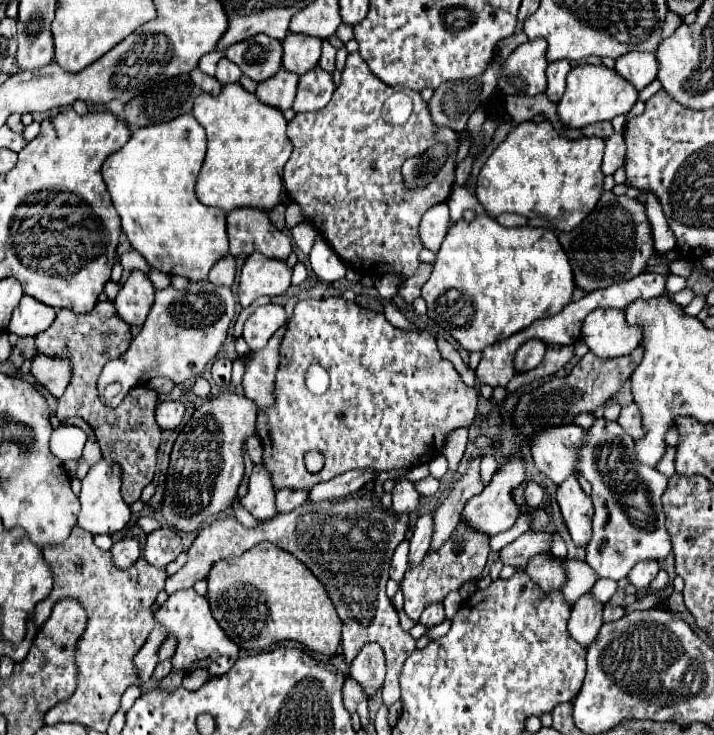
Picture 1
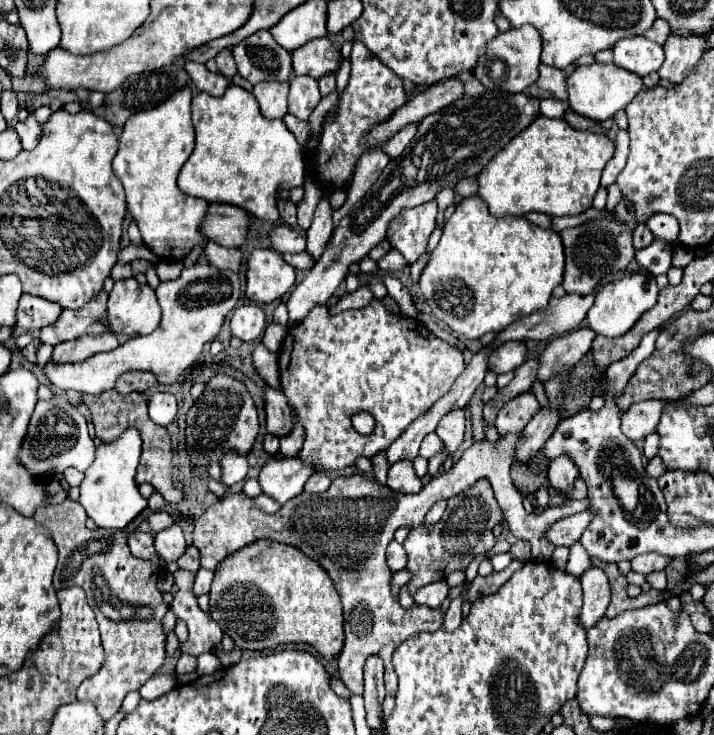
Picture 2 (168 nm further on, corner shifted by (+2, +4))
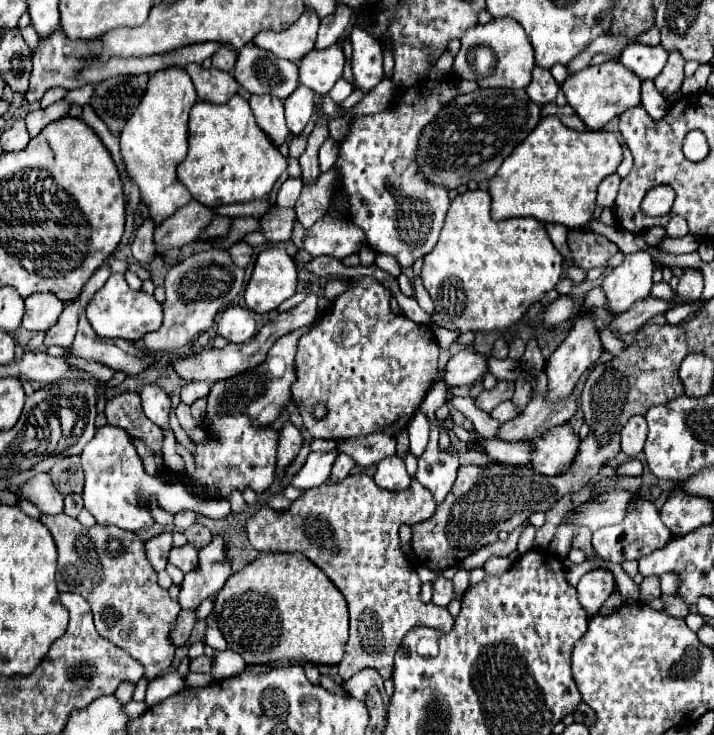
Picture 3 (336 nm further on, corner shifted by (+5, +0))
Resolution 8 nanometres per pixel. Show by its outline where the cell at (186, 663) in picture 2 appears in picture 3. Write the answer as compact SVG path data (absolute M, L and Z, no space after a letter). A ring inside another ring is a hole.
M201 655L197 659L191 661L189 665L189 671L199 671L199 673L211 673L211 665L213 665L213 657L207 657L207 655Z

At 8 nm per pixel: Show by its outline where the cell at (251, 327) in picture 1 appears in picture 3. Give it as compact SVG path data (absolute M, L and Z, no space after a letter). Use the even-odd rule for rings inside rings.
M239 305L227 307L217 321L217 335L225 337L231 343L247 343L255 335L255 319L249 309Z

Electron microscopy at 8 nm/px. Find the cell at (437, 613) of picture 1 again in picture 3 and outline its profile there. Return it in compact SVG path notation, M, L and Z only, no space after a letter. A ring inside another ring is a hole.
M439 577L435 583L433 583L433 603L435 605L441 605L441 607L447 607L449 601L453 599L455 591L453 591L453 581L445 579L445 577Z

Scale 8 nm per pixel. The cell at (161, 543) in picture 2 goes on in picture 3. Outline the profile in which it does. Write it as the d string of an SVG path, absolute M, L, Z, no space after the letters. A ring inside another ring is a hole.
M185 545L185 547L175 547L169 553L169 563L173 563L175 567L179 567L183 573L195 569L195 561L197 561L197 549L193 545Z

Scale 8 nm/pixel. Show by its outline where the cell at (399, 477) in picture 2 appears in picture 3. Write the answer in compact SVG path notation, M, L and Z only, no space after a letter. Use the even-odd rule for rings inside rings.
M385 457L383 461L377 463L375 471L375 483L387 491L403 491L409 487L411 477L399 457Z

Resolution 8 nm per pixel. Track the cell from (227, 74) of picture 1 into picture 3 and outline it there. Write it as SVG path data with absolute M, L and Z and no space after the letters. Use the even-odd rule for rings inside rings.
M223 47L223 49L219 49L219 53L215 53L215 57L211 57L213 59L213 67L231 73L235 69L235 57L237 57L235 49Z

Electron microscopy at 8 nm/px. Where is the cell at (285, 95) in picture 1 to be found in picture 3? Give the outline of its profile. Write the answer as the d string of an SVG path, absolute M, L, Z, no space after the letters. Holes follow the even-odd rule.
M251 95L249 105L253 109L253 115L259 127L265 131L265 135L273 141L273 145L281 147L289 137L285 117L283 117L283 103L277 97Z

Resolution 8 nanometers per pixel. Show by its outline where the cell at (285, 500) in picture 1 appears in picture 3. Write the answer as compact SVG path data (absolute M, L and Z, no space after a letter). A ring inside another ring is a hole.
M341 453L339 459L337 459L337 463L335 463L335 467L333 467L333 471L331 471L331 477L329 477L329 479L331 479L331 481L341 481L341 479L345 479L355 465L357 465L357 463L355 463L349 455Z

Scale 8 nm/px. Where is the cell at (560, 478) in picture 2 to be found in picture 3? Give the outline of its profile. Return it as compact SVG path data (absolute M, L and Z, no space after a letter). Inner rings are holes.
M563 423L547 429L539 437L527 439L527 443L533 447L531 467L541 475L559 475L573 463L581 439L569 423Z

